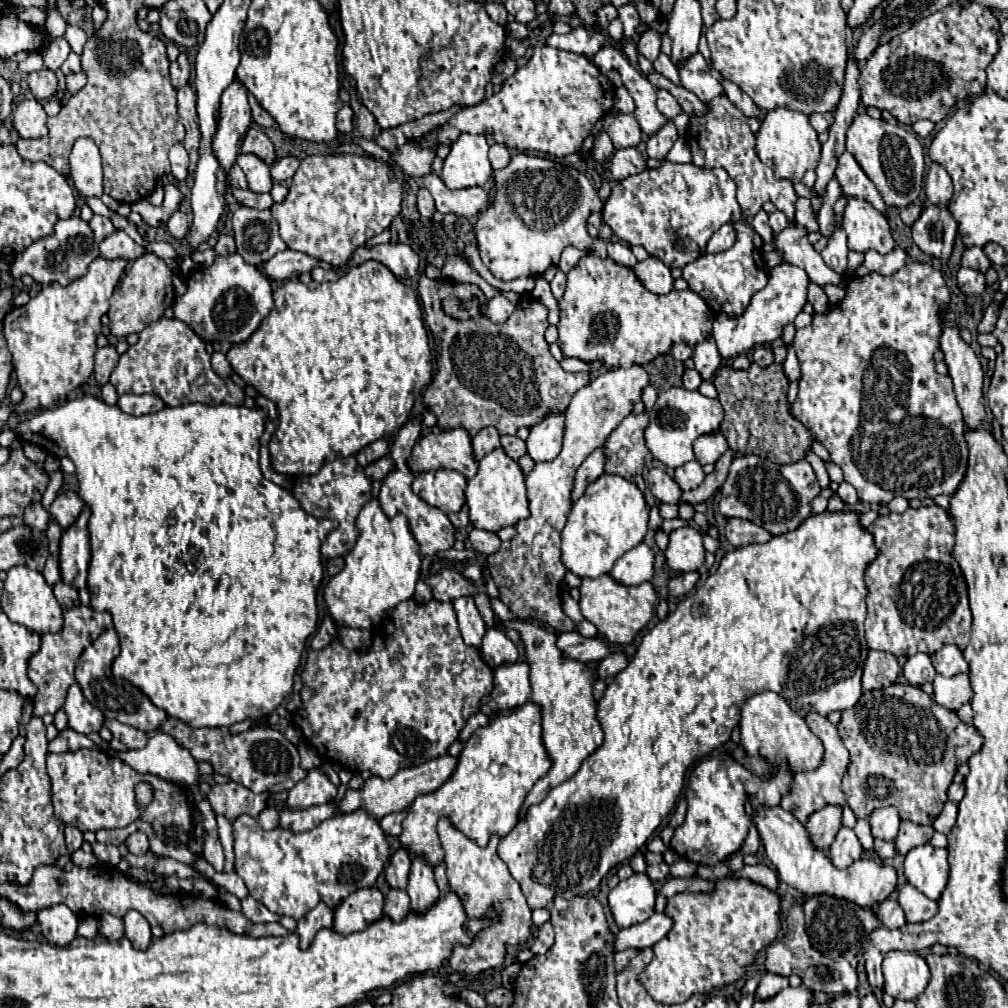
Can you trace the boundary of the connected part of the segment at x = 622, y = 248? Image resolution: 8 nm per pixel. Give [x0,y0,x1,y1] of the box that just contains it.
[608,241,636,267]

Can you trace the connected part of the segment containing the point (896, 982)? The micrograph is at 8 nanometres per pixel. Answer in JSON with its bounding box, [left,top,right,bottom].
[882,951,930,999]

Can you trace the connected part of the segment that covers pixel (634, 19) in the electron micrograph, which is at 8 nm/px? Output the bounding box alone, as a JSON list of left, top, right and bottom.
[618,3,640,37]

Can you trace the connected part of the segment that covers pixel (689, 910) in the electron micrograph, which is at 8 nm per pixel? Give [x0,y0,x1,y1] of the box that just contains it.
[640,877,780,1003]

